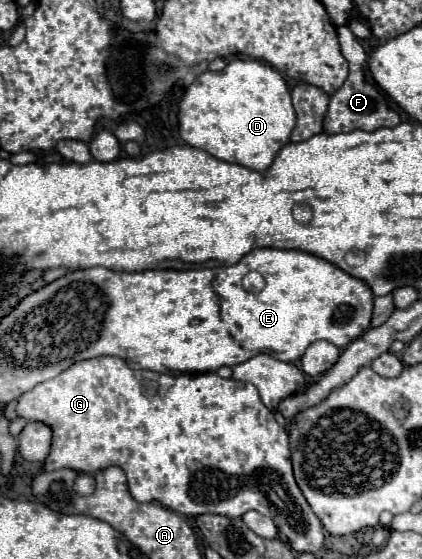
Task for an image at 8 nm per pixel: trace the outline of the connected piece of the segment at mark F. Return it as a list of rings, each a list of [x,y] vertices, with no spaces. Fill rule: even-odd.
[[[339,27],[339,43],[345,59],[349,61],[349,77],[347,81],[337,89],[337,93],[331,97],[329,111],[325,115],[325,133],[347,133],[353,129],[379,129],[379,127],[393,127],[401,123],[399,113],[391,107],[391,101],[387,93],[371,85],[365,77],[365,63],[367,55],[363,47],[359,45],[357,37],[349,31],[349,27]]]

